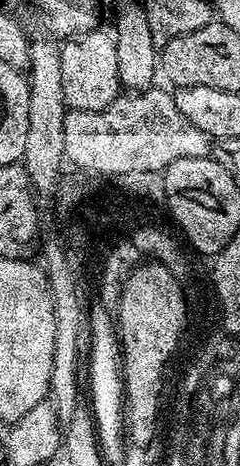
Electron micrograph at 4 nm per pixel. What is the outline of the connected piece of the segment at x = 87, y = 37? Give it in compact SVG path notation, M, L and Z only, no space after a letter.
M104 27L88 29L86 33L64 38L59 45L59 71L63 74L63 95L69 109L103 111L103 107L122 96L115 39L113 33Z

